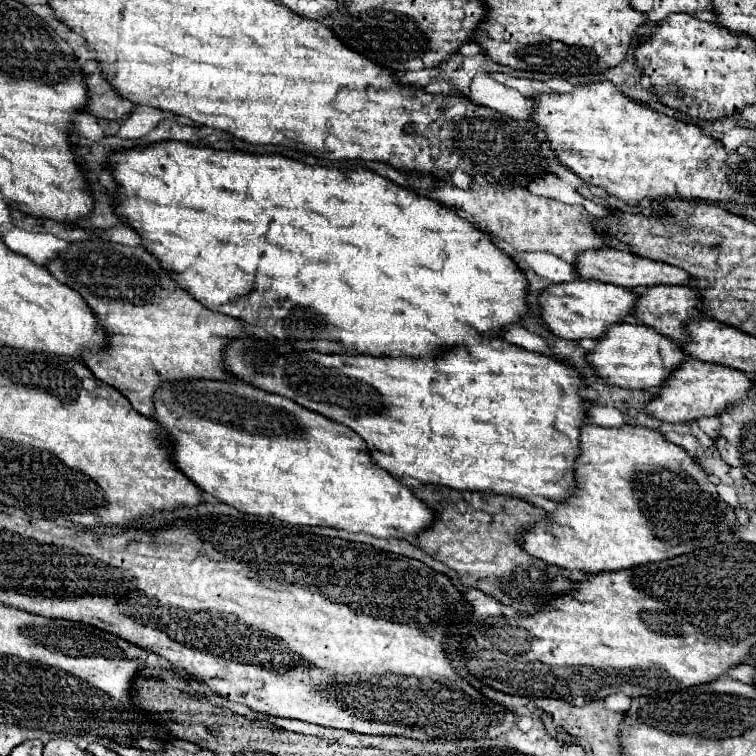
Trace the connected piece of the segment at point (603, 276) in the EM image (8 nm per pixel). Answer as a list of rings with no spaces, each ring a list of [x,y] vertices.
[[[598,248],[598,250],[580,252],[580,256],[576,256],[574,270],[586,280],[600,280],[600,282],[622,286],[628,290],[630,288],[640,290],[640,288],[646,288],[652,284],[678,284],[678,286],[690,284],[690,276],[674,266],[668,266],[668,264],[662,264],[662,262],[656,262],[650,258],[642,258],[642,256],[636,256],[626,250],[616,250],[616,248]]]

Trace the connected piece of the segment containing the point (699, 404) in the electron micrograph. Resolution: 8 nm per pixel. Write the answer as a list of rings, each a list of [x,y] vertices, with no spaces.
[[[686,358],[686,362],[682,362],[676,372],[666,378],[666,382],[660,386],[660,392],[650,398],[644,410],[648,416],[672,424],[692,422],[700,416],[718,416],[724,412],[724,408],[740,402],[750,392],[752,384],[754,380],[746,372]]]

